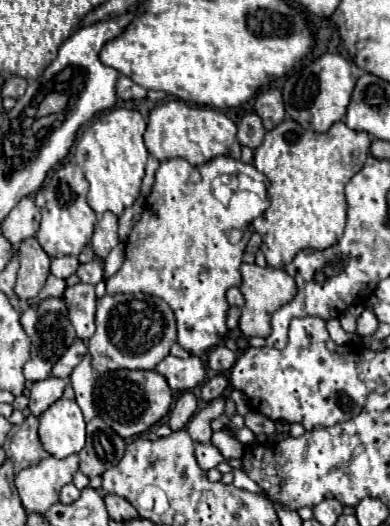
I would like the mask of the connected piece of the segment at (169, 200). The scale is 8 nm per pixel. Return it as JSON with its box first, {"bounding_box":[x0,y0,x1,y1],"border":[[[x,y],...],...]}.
{"bounding_box":[106,156,266,356],"border":[[[216,156],[210,162],[202,164],[202,168],[190,166],[184,158],[164,160],[156,172],[156,182],[154,182],[152,194],[146,198],[146,210],[140,216],[140,220],[136,222],[136,226],[130,232],[130,238],[126,242],[124,264],[110,280],[106,280],[108,294],[144,292],[144,294],[152,294],[152,296],[158,296],[164,302],[168,302],[176,316],[176,322],[178,322],[178,344],[196,356],[222,344],[224,336],[228,334],[226,290],[230,286],[240,287],[242,254],[254,232],[250,224],[234,222],[234,226],[232,226],[232,216],[220,216],[218,200],[214,200],[212,192],[210,192],[210,182],[216,176],[238,174],[238,172],[244,172],[254,180],[266,182],[266,176],[262,172],[258,172],[252,164],[244,164],[242,160],[236,160],[230,156]]]}

